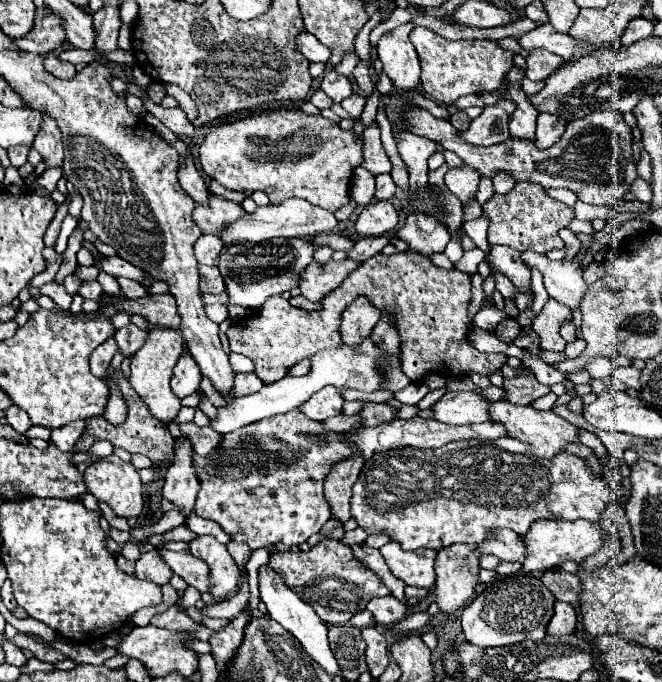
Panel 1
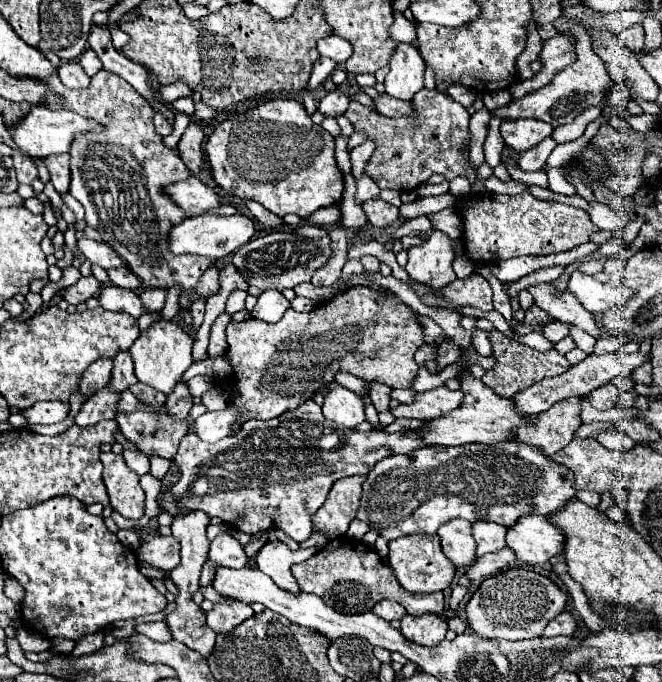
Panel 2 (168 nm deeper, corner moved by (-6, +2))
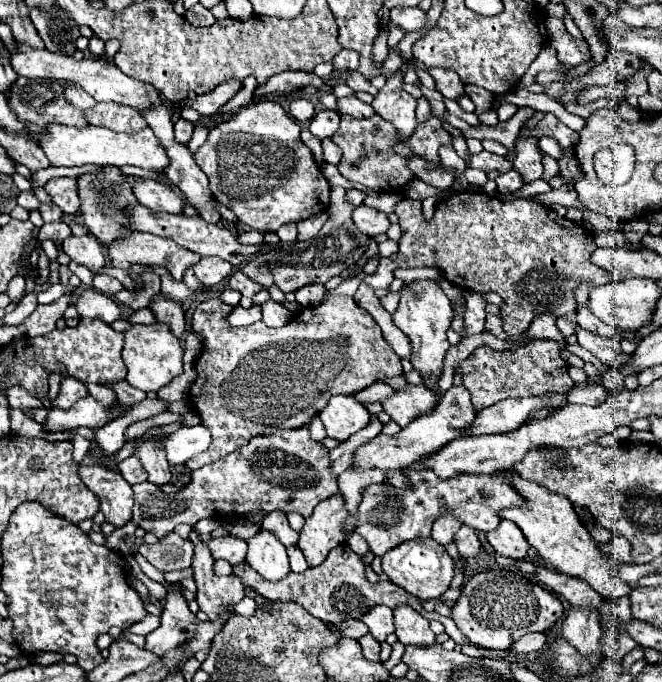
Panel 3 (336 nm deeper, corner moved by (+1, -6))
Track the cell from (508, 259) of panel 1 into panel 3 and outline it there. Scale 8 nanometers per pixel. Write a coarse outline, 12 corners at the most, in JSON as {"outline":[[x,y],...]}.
{"outline":[[576,324],[576,338],[602,364],[628,362],[618,340],[592,334]]}

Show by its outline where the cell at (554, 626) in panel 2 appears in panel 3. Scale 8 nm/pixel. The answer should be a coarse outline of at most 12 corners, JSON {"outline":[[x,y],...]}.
{"outline":[[548,632],[526,634],[510,648],[512,654],[540,652],[552,640]]}

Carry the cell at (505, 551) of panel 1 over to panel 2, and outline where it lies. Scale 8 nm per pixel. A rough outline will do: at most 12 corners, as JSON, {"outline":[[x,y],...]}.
{"outline":[[473,524],[477,556],[505,548],[507,528]]}

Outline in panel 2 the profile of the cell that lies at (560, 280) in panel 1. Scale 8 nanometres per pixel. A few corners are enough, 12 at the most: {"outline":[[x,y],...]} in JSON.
{"outline":[[571,274],[569,290],[597,316],[623,306],[635,290]]}

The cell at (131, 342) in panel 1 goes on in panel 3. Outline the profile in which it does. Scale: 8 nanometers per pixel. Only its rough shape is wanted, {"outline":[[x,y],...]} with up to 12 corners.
{"outline":[[88,386],[90,396],[104,408],[118,402],[110,386]]}

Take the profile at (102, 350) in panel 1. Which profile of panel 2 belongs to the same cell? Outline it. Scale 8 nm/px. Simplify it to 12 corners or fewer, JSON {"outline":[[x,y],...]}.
{"outline":[[109,358],[93,362],[85,370],[79,388],[95,394],[111,380]]}

